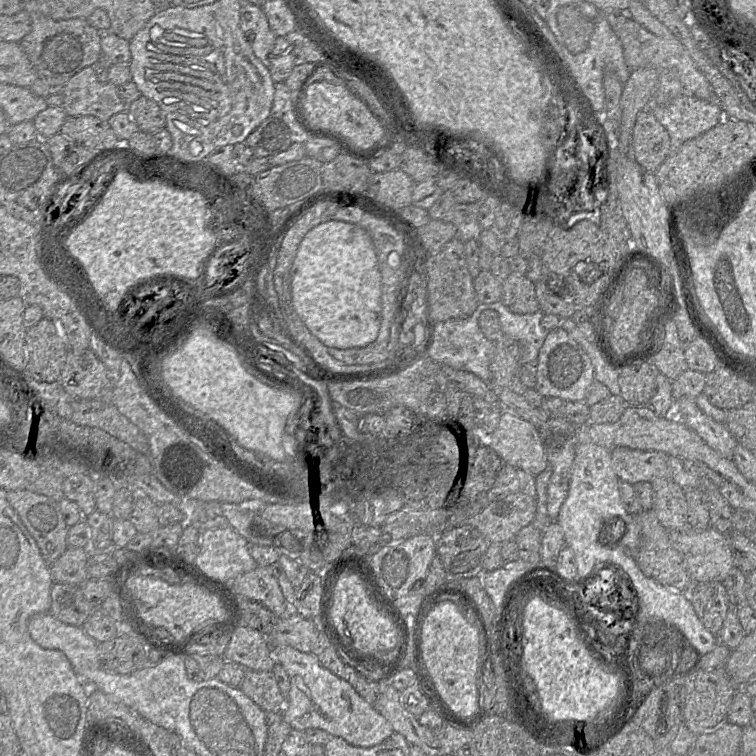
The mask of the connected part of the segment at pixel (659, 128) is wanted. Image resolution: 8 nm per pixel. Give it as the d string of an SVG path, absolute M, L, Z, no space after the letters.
M650 108L641 111L633 130L635 161L646 171L655 173L670 154L670 137Z

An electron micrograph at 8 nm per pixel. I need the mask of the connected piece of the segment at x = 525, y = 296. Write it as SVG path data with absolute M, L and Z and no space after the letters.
M512 274L502 282L501 301L512 312L533 314L540 310L536 297L535 283L525 274Z

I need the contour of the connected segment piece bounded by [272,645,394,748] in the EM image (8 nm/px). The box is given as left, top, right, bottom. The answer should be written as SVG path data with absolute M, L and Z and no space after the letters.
M288 645L273 646L272 652L289 678L290 691L281 715L292 729L322 729L363 748L378 745L394 733L390 723L372 704L365 701L346 680L325 668L313 653L301 652Z

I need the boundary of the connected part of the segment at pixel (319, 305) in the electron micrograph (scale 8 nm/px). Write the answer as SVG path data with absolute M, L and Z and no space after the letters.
M328 220L309 230L302 239L291 267L292 305L297 315L327 347L365 347L376 340L381 326L381 274L368 232L350 222Z

